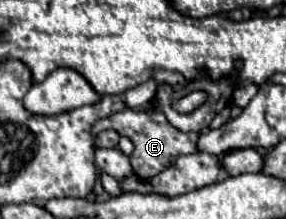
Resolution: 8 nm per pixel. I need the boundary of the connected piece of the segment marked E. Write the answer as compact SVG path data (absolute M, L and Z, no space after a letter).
M124 108L120 112L114 112L102 120L98 120L94 124L94 130L116 130L120 136L126 136L132 140L134 144L134 152L130 156L130 164L134 168L134 174L138 174L140 178L150 178L158 172L162 172L176 156L180 154L194 154L196 152L196 140L198 140L198 132L180 132L178 128L174 128L168 118L162 112L150 110L132 110L132 108Z

